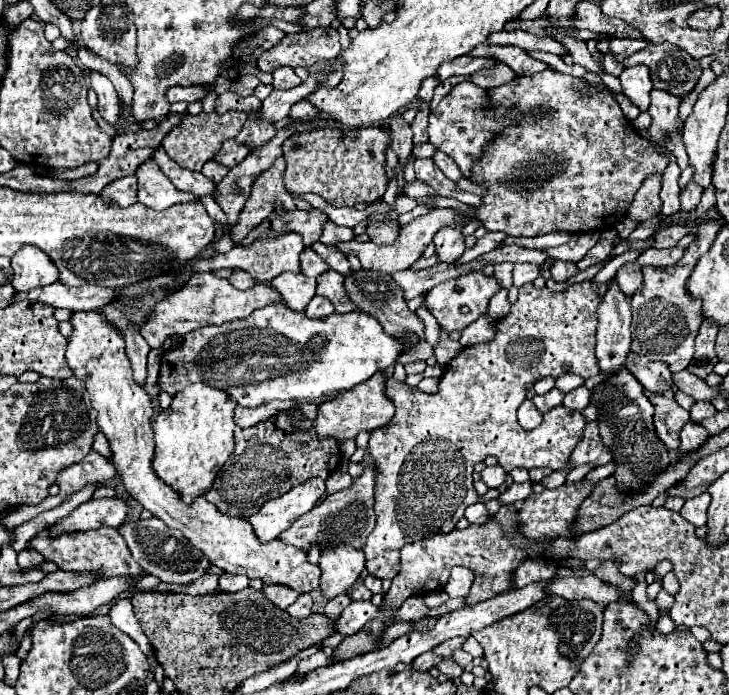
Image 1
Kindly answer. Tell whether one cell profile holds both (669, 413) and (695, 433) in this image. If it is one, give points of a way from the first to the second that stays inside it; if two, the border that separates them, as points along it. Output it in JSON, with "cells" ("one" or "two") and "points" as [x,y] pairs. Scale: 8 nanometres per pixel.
{"cells":"two","points":[[676,455],[677,451],[679,450],[679,447],[681,446],[680,432],[683,430],[685,423],[688,423],[688,420],[691,419]]}

